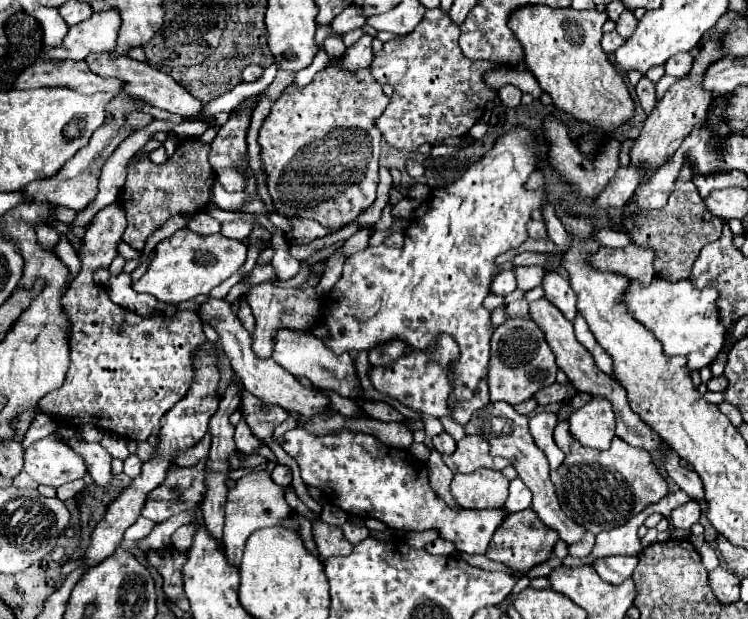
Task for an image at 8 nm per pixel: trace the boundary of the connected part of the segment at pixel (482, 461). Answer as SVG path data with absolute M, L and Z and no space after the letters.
M468 435L462 441L458 441L458 447L452 455L442 455L444 463L454 471L454 473L472 473L480 467L488 469L504 469L512 465L510 459L504 457L492 457L490 455L490 445L484 437L480 435Z

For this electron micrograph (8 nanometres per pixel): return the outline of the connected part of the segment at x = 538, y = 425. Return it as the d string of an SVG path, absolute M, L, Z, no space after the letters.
M542 411L530 419L530 433L532 433L536 445L548 457L548 463L552 469L558 469L558 465L564 461L564 453L558 449L558 445L554 443L554 437L552 437L556 423L558 423L558 415L546 413L546 411Z

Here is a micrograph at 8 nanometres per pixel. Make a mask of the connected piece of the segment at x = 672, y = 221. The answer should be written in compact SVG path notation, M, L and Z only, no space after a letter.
M684 161L682 169L680 169L680 175L674 183L674 189L670 193L666 207L652 211L652 209L640 209L634 203L636 201L632 199L624 207L624 221L622 221L620 231L630 235L632 245L650 247L656 253L656 259L654 259L656 277L662 277L666 281L688 279L690 269L692 269L700 249L706 243L716 241L722 233L722 219L712 215L710 211L706 211L706 205L700 199L696 185L692 183L692 169L690 169L688 161Z

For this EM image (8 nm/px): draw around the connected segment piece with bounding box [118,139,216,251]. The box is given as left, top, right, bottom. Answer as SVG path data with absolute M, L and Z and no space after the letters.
M182 139L176 151L164 163L154 163L148 155L128 161L128 177L118 203L124 207L128 221L122 239L132 249L142 251L148 237L158 231L168 219L176 215L192 217L208 207L206 203L210 203L212 199L212 185L216 181L216 175L208 161L208 153L208 143L202 143L200 139Z

